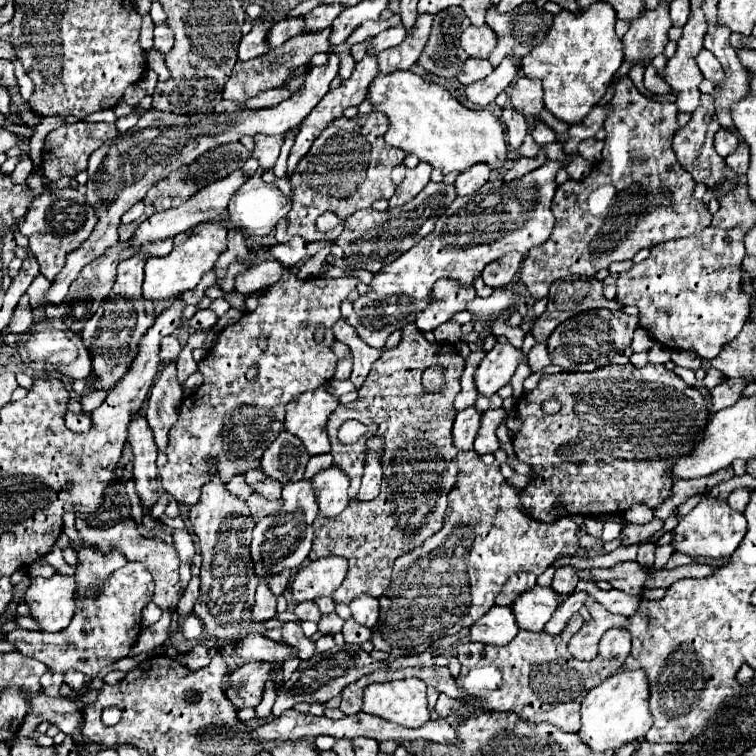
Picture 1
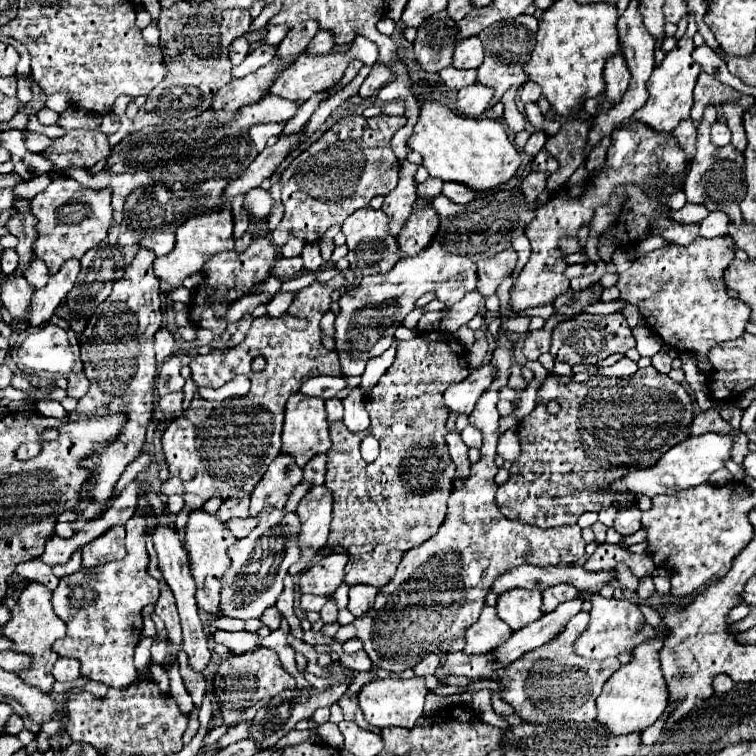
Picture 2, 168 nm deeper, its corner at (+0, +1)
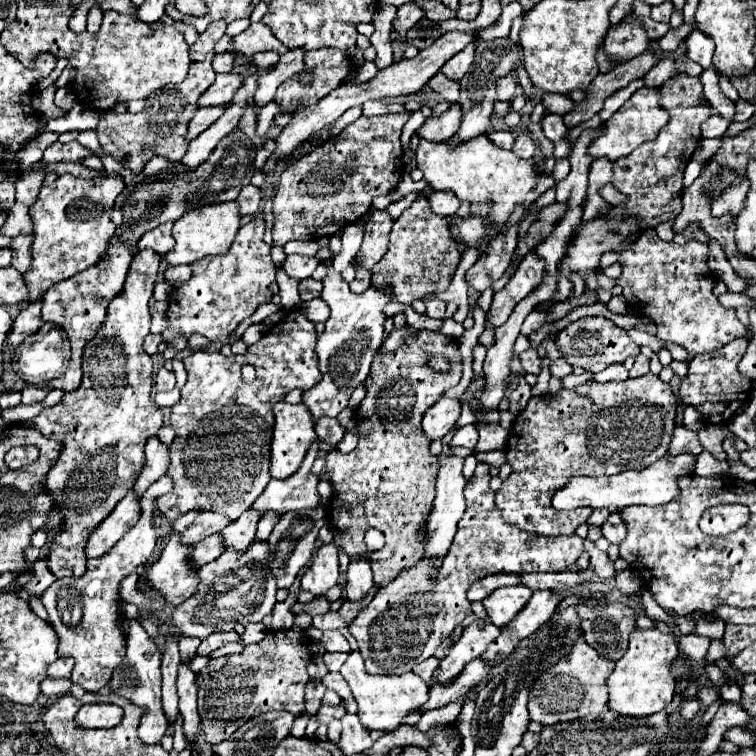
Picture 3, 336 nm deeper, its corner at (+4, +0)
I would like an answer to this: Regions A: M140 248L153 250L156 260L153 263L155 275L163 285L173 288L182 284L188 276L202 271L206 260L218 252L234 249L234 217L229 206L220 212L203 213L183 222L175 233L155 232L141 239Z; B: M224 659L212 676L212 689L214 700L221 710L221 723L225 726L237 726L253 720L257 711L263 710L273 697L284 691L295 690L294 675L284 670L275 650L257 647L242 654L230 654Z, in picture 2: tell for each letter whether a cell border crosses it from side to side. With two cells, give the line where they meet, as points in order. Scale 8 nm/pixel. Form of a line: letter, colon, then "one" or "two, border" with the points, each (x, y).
A: two, border (174, 233), (175, 241), (173, 248), (167, 254), (156, 257)
B: one

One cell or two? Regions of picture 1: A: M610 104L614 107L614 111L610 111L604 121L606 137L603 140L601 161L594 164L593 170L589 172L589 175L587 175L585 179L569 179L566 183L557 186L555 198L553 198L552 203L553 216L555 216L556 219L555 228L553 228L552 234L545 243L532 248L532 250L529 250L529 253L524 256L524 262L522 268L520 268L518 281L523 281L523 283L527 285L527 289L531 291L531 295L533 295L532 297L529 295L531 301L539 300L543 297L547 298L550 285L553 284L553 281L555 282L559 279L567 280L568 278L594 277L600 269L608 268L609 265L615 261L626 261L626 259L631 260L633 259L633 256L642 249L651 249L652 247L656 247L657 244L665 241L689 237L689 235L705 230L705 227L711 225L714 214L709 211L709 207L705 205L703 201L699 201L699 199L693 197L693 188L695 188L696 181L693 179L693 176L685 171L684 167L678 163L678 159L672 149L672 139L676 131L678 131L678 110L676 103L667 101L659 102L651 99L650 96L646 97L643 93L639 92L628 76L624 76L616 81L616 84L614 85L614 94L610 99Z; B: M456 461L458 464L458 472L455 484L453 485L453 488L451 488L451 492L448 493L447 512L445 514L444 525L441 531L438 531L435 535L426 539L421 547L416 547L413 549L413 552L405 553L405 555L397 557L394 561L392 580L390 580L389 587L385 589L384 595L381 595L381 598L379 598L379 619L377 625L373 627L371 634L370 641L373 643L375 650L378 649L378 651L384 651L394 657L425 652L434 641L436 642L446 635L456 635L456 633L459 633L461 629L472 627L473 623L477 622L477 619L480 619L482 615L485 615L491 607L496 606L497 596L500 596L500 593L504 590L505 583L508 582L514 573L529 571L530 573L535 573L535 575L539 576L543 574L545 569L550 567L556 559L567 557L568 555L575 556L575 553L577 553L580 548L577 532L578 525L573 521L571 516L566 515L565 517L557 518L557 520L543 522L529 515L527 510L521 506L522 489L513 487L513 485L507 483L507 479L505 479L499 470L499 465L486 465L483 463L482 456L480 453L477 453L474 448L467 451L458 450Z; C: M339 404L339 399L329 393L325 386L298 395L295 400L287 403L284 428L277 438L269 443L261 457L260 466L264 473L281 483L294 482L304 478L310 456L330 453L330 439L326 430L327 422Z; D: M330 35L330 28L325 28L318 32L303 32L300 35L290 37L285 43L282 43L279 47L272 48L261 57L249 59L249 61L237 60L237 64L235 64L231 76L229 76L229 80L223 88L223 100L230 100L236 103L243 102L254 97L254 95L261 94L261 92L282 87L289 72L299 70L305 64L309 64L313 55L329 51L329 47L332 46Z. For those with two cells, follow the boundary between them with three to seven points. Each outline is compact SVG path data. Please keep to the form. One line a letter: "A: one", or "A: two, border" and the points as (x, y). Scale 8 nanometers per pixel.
A: one
B: one
C: two, border (283, 428), (294, 434), (301, 441), (309, 456)
D: one

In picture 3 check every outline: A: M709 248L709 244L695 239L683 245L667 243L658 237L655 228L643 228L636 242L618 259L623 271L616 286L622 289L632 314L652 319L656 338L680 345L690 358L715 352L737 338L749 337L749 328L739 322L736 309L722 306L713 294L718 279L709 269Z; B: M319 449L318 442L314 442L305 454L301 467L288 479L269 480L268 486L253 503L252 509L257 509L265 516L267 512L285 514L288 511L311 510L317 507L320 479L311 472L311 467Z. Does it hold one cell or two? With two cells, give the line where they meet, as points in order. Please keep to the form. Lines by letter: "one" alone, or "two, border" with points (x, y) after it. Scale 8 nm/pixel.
A: one
B: one

